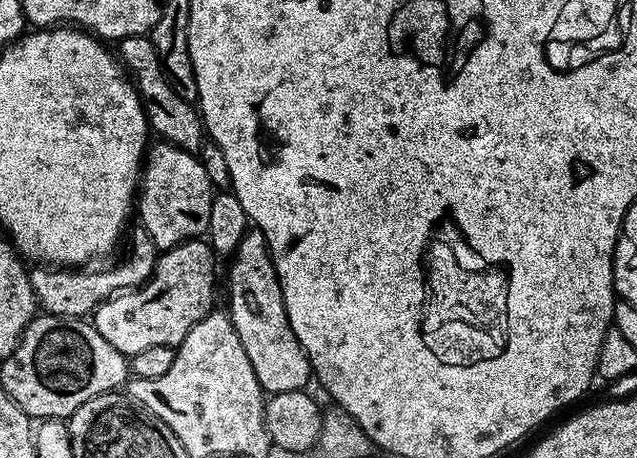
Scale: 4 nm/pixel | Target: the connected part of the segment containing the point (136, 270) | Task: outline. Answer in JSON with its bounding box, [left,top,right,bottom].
[29,225,159,319]

